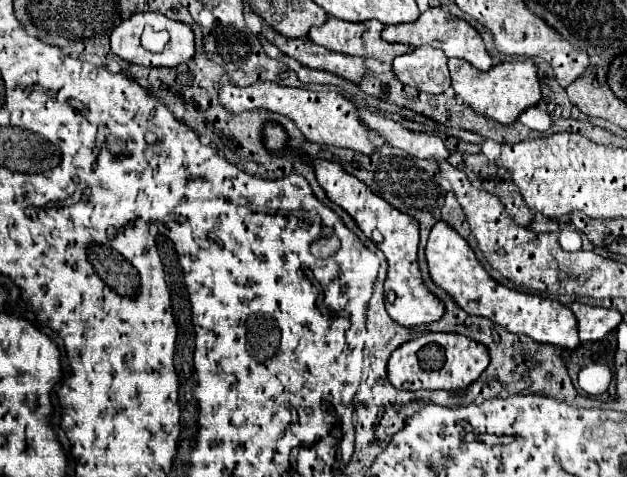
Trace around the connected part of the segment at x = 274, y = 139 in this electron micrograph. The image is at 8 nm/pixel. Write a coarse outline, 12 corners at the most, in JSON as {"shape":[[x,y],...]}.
{"shape":[[277,124],[265,126],[269,152],[283,152],[285,130]]}

